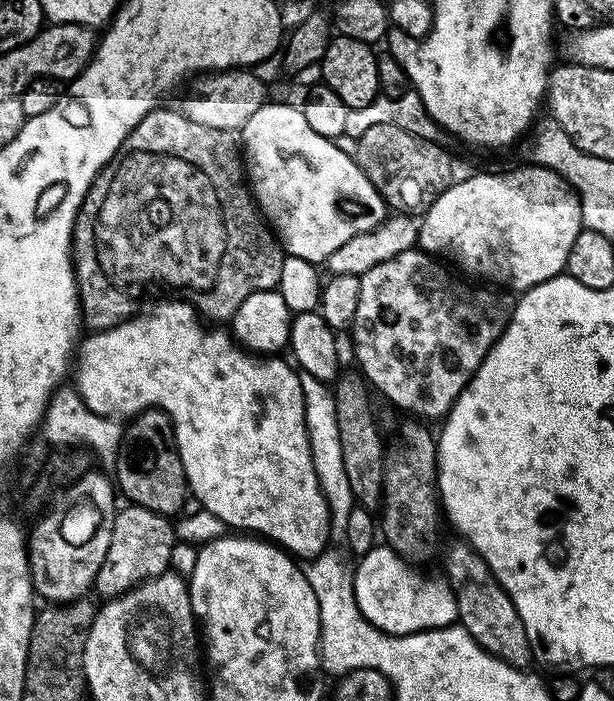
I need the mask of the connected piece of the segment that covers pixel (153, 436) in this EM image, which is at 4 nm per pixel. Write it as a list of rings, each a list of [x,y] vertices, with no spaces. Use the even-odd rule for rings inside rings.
[[[148,408],[145,412],[140,412],[125,427],[124,440],[116,451],[114,471],[114,484],[122,493],[123,499],[125,496],[125,501],[146,510],[154,510],[172,518],[190,499],[182,458],[176,453],[176,435],[172,429],[172,419],[161,408]]]

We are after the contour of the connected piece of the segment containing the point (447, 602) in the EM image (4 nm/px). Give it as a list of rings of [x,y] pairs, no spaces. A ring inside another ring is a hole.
[[[376,546],[359,557],[355,569],[354,594],[358,610],[362,610],[378,630],[395,636],[409,636],[411,632],[443,628],[456,620],[456,599],[443,579],[380,580],[380,552]]]

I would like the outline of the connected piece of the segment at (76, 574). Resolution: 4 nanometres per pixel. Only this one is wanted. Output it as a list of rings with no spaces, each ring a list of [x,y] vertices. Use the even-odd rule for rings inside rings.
[[[91,470],[63,489],[27,537],[28,565],[35,595],[45,596],[45,601],[53,604],[81,599],[87,593],[84,591],[95,585],[106,550],[110,550],[114,518],[118,511],[118,492],[113,481],[109,477],[107,480],[98,471]]]

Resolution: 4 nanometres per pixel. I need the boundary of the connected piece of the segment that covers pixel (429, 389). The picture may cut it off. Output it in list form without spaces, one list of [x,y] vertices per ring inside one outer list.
[[[415,247],[366,270],[360,277],[358,314],[350,329],[364,379],[394,407],[424,422],[448,415],[516,308],[511,291],[463,284],[436,260]]]

